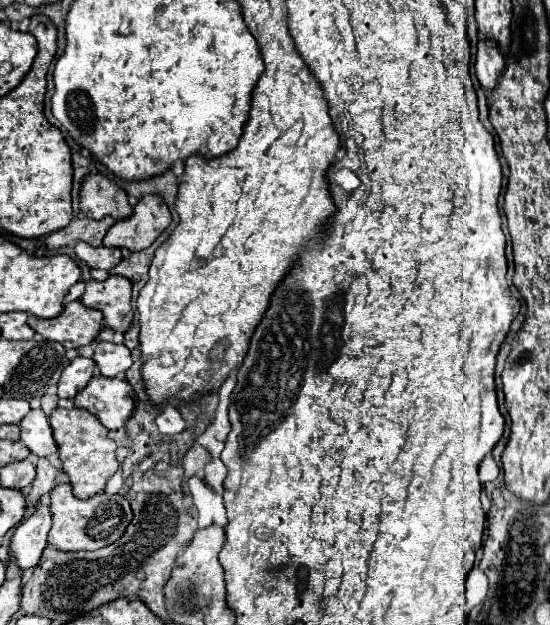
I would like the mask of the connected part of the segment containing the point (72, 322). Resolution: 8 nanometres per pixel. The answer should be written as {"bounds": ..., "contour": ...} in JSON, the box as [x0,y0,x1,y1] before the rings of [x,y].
{"bounds":[27,300,103,348],"contour":[[[81,300],[65,304],[63,314],[51,320],[29,316],[27,324],[45,340],[57,340],[65,348],[81,348],[91,344],[103,330],[103,316],[99,310],[87,308]]]}

